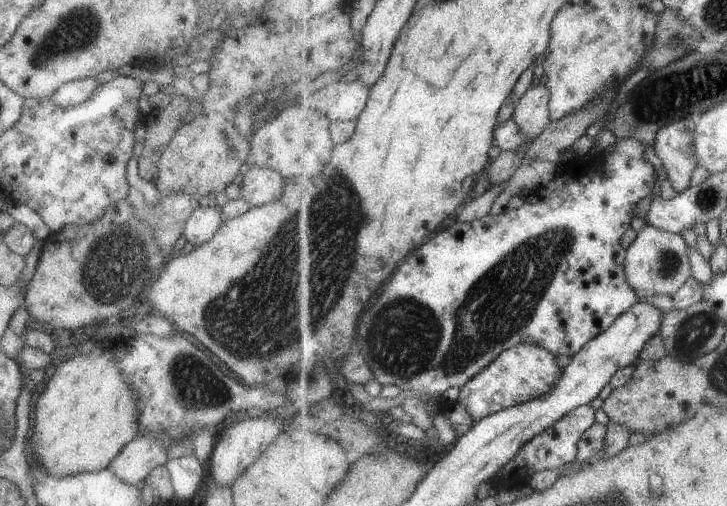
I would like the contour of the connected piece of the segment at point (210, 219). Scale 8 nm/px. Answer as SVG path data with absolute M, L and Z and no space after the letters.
M199 205L186 222L182 240L190 242L195 248L202 246L220 229L223 220L220 207L217 205Z

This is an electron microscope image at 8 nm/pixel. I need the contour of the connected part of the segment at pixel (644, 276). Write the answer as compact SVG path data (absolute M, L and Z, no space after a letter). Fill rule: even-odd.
M648 225L628 248L627 275L639 298L666 294L674 296L694 276L690 262L690 246L686 238L654 225Z

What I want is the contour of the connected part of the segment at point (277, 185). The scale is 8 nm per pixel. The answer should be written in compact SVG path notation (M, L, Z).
M266 166L251 167L238 180L242 186L241 195L250 207L274 203L283 194L285 178Z

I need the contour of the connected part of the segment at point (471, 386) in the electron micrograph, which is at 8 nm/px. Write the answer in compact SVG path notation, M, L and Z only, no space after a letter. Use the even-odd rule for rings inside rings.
M522 342L514 348L502 352L491 366L482 370L471 382L461 389L459 401L472 412L476 422L480 423L487 417L492 417L508 408L525 404L550 394L554 386L560 382L564 369L558 364L558 358L552 350Z

